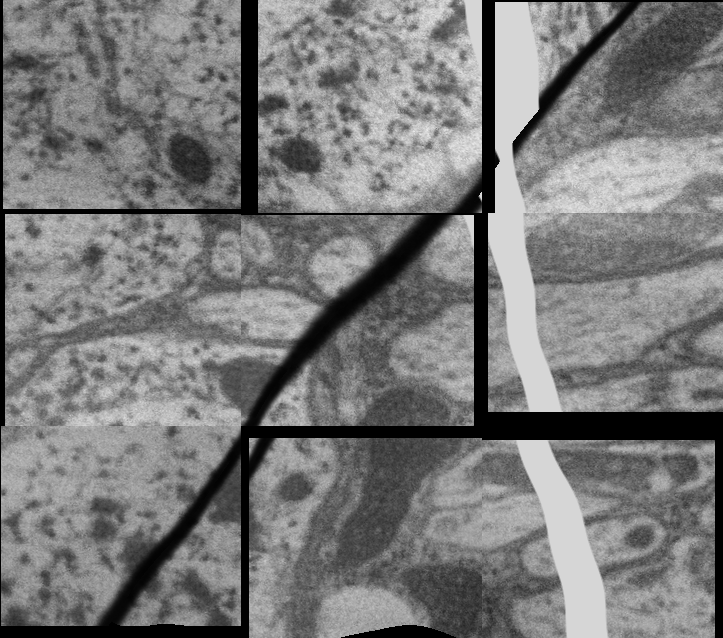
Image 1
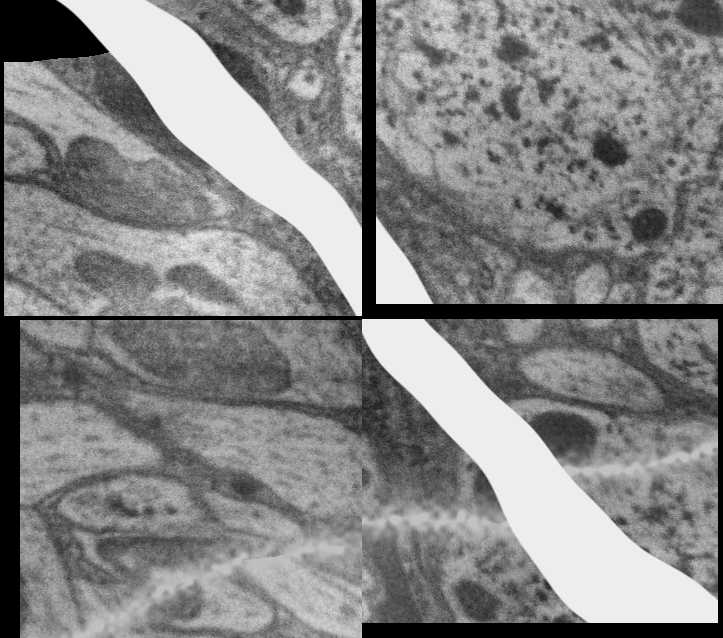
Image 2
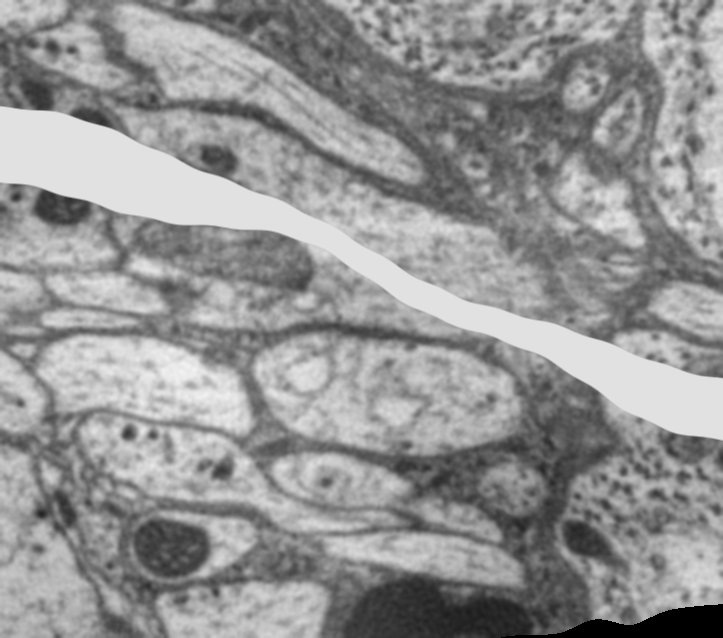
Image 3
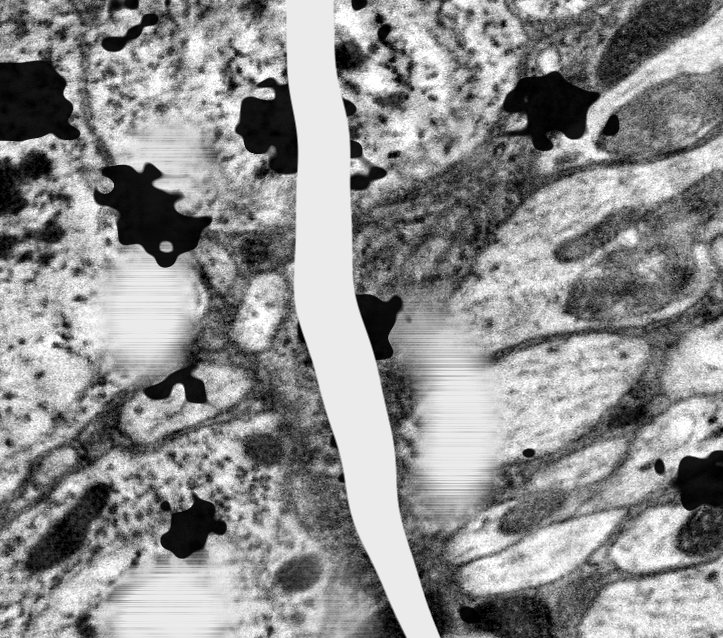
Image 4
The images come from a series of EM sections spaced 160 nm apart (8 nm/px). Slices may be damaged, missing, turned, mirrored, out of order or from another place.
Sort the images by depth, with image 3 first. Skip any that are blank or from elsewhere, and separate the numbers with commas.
3, 4, 2, 1

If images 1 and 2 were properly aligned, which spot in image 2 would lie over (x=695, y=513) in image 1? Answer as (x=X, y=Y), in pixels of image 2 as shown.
(x=94, y=593)

